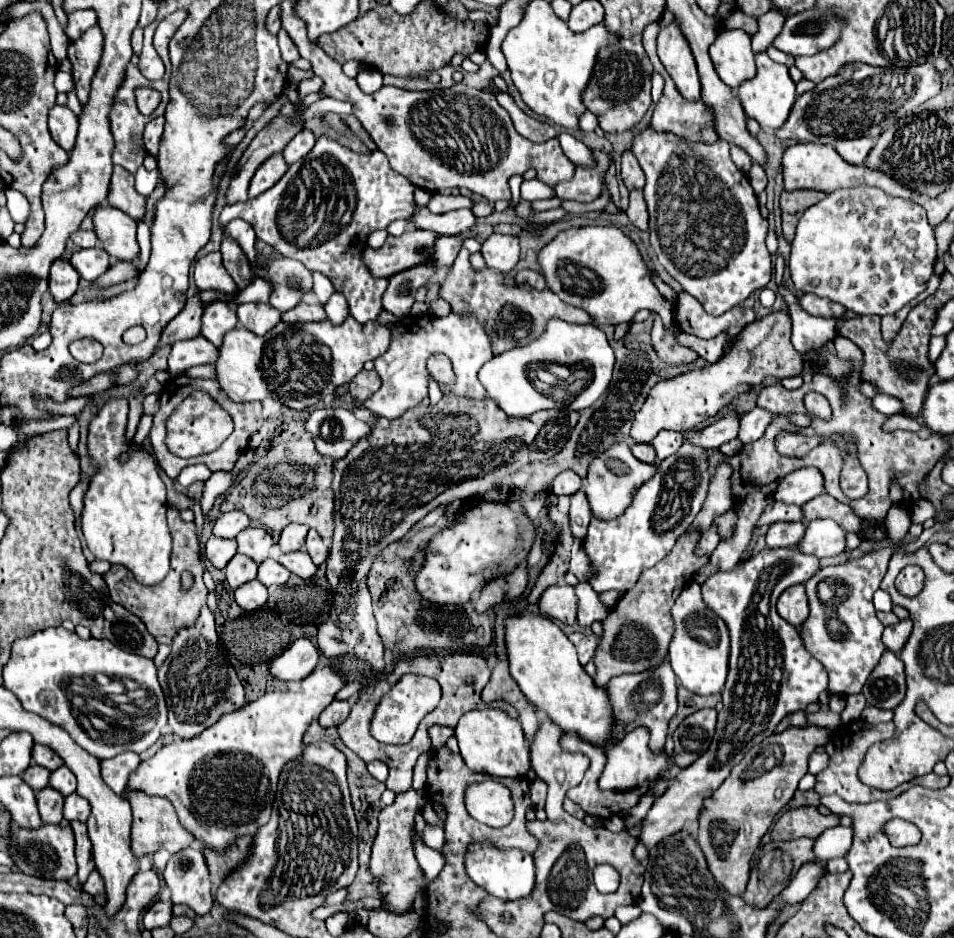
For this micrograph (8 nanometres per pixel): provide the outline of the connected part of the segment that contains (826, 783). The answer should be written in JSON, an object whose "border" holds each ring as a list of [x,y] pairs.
{"border":[[[854,720],[850,724],[842,724],[840,728],[834,730],[832,734],[832,744],[834,744],[834,754],[830,756],[830,766],[826,766],[826,770],[822,770],[820,774],[816,774],[816,786],[814,790],[822,796],[822,794],[836,794],[840,798],[844,798],[846,802],[854,802],[854,804],[868,804],[874,800],[890,800],[895,798],[902,792],[905,792],[912,786],[912,782],[905,782],[892,790],[892,792],[882,792],[876,788],[870,788],[866,784],[862,784],[858,780],[858,766],[862,764],[862,758],[868,750],[868,746],[872,746],[874,742],[882,742],[888,740],[894,734],[894,722],[886,722],[886,724],[868,724],[864,720]]]}

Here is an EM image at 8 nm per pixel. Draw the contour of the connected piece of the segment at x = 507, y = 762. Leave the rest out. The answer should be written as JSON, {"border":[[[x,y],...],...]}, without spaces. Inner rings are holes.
{"border":[[[484,708],[466,712],[456,726],[460,754],[466,766],[474,772],[486,772],[498,778],[524,776],[530,770],[530,752],[518,720],[510,718],[500,708]]]}

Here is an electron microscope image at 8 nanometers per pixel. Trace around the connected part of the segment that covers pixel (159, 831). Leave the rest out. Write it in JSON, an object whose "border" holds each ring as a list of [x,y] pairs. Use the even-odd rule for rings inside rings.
{"border":[[[132,792],[128,796],[128,800],[130,800],[130,806],[132,806],[132,814],[134,814],[134,822],[132,822],[132,850],[134,850],[136,856],[144,856],[148,852],[156,852],[162,846],[170,854],[176,854],[178,850],[182,850],[182,848],[192,844],[194,836],[178,822],[176,810],[174,810],[170,800],[158,798],[158,796],[146,796],[142,792]]]}

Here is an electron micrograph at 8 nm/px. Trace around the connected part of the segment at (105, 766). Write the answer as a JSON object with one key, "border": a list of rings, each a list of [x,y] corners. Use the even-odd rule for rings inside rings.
{"border":[[[124,752],[114,758],[102,760],[100,762],[102,778],[116,794],[124,794],[126,784],[128,784],[128,776],[138,768],[138,764],[140,764],[140,758],[134,752]]]}

